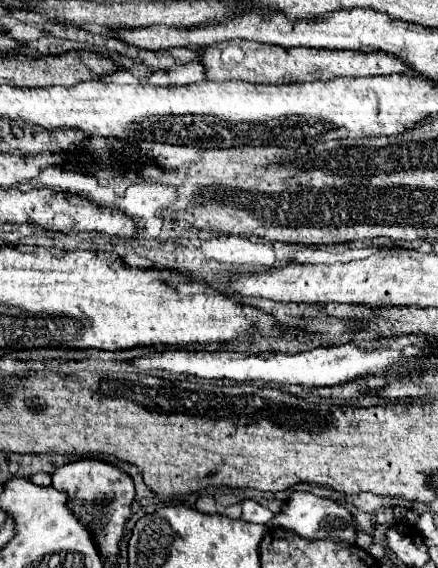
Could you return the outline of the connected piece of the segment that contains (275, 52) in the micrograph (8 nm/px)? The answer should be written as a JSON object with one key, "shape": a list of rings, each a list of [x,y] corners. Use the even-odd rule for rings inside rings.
{"shape":[[[233,40],[229,44],[215,44],[203,48],[201,62],[207,66],[207,80],[243,80],[253,84],[293,84],[313,80],[333,80],[341,76],[389,76],[403,74],[409,64],[387,52],[353,52],[353,50],[317,50],[317,48],[283,48],[269,44],[253,44],[247,40]]]}

